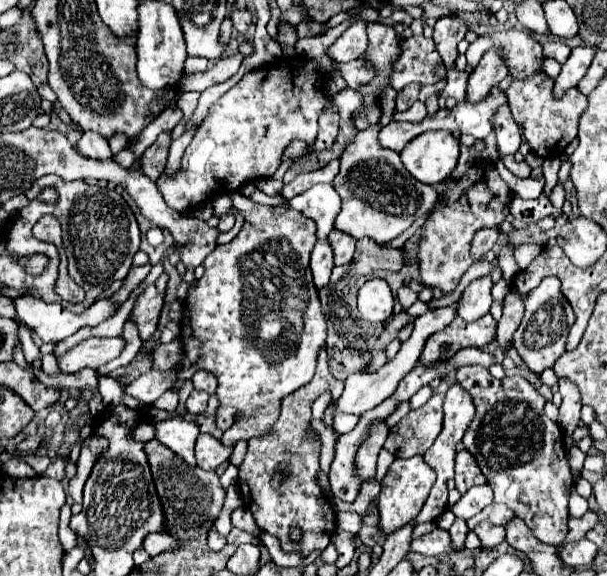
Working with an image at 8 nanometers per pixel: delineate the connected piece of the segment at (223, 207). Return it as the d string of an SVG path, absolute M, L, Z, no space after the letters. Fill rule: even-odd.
M221 194L221 196L217 196L213 202L211 202L211 206L213 206L213 214L217 216L217 218L221 218L223 214L233 214L235 216L235 226L233 226L233 234L237 234L239 230L241 230L241 226L243 226L243 212L241 210L237 210L237 208L233 208L233 204L231 204L231 196L229 194Z

